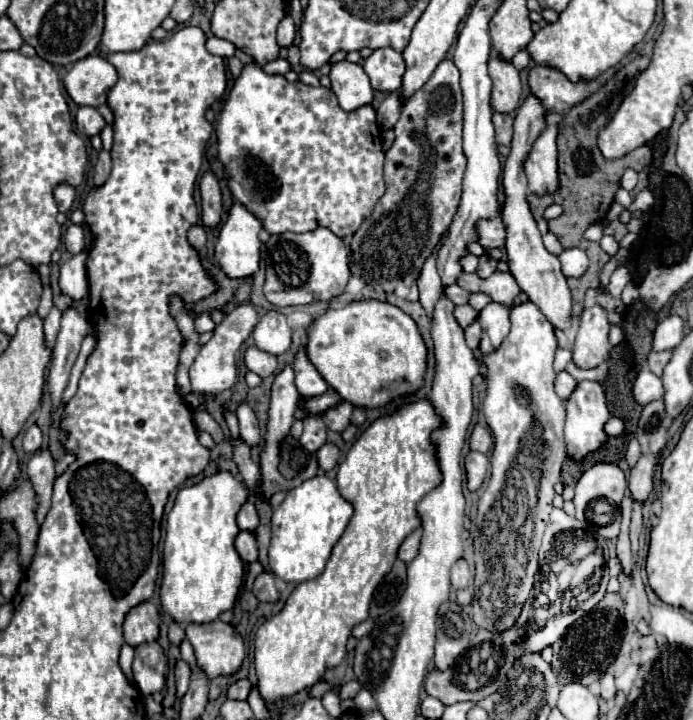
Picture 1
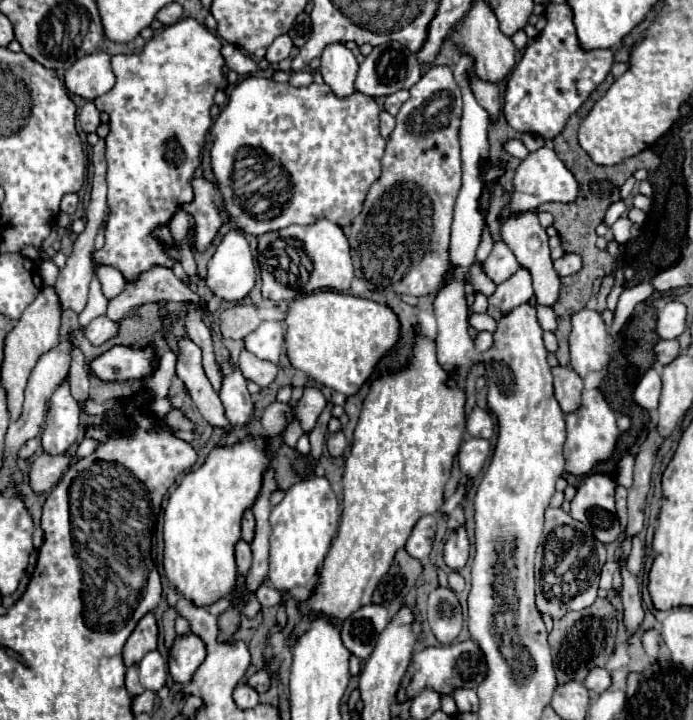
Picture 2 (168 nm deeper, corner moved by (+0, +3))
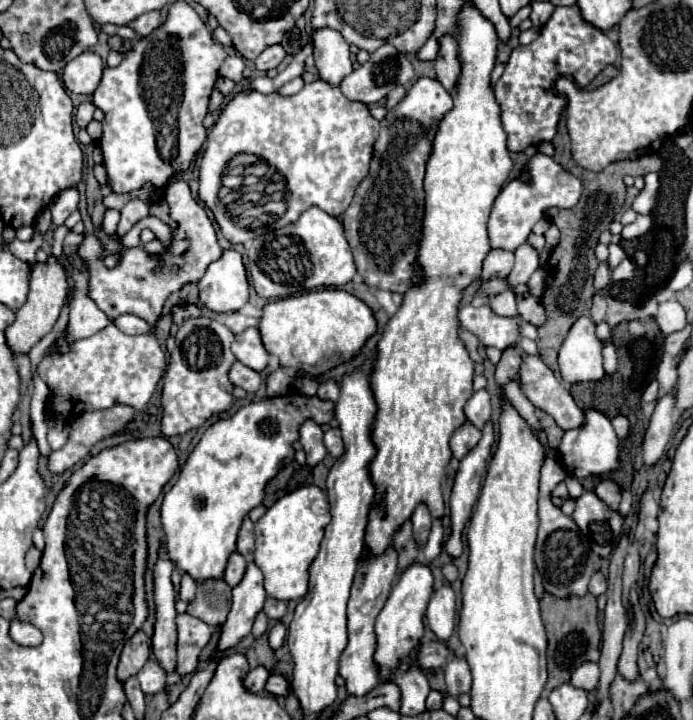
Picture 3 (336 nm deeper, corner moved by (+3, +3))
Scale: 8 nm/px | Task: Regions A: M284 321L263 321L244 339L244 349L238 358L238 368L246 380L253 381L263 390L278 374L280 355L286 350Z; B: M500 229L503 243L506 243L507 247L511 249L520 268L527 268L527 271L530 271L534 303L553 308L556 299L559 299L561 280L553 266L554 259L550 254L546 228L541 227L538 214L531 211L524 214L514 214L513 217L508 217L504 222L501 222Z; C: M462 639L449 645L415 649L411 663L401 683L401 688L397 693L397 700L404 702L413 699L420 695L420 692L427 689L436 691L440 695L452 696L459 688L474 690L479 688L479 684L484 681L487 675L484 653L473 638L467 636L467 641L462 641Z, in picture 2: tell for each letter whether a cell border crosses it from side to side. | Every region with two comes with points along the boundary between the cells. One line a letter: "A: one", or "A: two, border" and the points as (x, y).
A: two, border (244, 348), (260, 358), (275, 363)
B: one
C: one

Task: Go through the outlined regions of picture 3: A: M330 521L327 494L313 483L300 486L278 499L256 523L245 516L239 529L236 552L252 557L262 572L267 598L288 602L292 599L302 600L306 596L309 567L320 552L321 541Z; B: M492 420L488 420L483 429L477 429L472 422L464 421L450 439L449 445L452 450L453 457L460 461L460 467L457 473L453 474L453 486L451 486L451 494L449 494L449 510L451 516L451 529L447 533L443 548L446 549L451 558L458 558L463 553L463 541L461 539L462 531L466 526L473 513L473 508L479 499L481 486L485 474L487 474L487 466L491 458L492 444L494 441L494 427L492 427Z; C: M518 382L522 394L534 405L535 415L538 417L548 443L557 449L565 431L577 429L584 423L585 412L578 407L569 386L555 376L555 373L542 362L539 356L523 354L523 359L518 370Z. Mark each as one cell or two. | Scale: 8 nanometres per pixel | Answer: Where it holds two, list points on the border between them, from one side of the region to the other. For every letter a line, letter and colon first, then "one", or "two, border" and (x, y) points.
A: two, border (255, 523), (252, 528), (254, 548), (251, 556)
B: two, border (481, 430), (476, 444), (458, 459)
C: two, border (536, 409), (545, 411), (564, 431)

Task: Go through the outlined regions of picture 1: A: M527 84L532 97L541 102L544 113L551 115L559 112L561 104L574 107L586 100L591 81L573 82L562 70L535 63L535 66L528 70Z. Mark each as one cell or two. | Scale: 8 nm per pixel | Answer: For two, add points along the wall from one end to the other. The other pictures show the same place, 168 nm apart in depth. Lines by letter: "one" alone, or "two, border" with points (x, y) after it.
A: one

